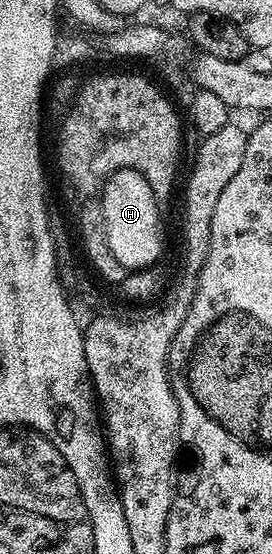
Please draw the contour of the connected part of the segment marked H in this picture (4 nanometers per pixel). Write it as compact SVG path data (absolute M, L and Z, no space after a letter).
M120 169L109 175L101 189L100 202L104 209L104 225L108 225L108 246L120 260L120 265L133 272L163 258L162 215L158 212L160 201L140 172Z

